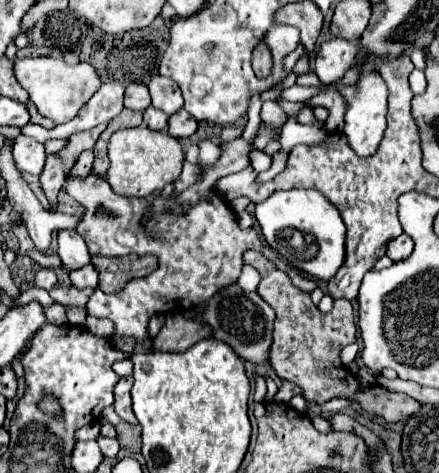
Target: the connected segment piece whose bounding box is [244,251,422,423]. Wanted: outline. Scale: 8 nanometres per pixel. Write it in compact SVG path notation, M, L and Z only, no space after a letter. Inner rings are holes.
M246 251L244 263L256 267L262 275L262 281L258 285L258 293L262 299L276 311L274 321L274 343L270 353L270 365L276 371L280 379L292 381L302 389L302 397L308 403L326 403L334 397L344 397L348 401L358 403L364 411L382 417L386 423L398 423L414 415L422 405L396 391L382 389L380 385L370 385L368 389L362 389L356 377L350 373L350 369L340 361L340 351L356 341L356 325L352 321L352 305L346 299L334 301L332 311L322 313L310 299L308 293L294 287L290 277L276 269L272 261L268 261L258 251Z

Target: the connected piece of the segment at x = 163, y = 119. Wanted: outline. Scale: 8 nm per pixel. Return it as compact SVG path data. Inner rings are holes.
M148 107L148 109L144 111L144 125L150 127L152 131L164 131L166 125L168 125L168 115L162 113L160 109Z

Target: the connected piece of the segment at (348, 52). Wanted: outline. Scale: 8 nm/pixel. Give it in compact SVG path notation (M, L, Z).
M330 39L322 43L314 59L314 73L322 83L330 85L344 77L344 73L354 65L358 47L344 39Z

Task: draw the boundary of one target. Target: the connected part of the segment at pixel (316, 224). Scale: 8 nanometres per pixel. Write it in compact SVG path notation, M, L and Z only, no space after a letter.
M290 189L272 193L256 205L256 219L262 227L266 243L286 257L296 269L318 279L332 279L346 259L344 221L334 205L316 189Z

